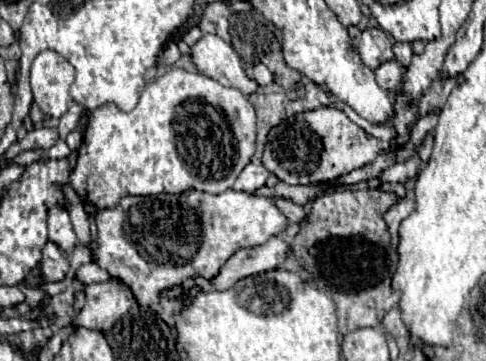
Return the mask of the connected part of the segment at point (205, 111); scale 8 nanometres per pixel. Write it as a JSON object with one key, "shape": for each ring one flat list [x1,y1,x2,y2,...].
{"shape":[[171,68,163,76,155,78,151,84,145,86,137,106,131,112,121,112,115,104,103,104,89,114,89,124,85,128,83,142,81,142,81,148,79,148,77,166,73,168,73,172,69,176,69,184,75,188,75,192,81,196,81,200,85,204,91,204,95,210,115,208,119,204,119,200,127,194,131,194,131,196,157,196,157,194,163,194,163,192,181,194,187,188,203,190,203,192,209,192,209,194,221,194,221,192,225,192,233,186,233,182,241,174,241,168,245,168,245,164,249,164,253,152,255,152,255,110,253,110,251,102,245,98,245,94,241,94,237,88,221,86,217,80,203,76,199,72,187,72,183,68]]}

